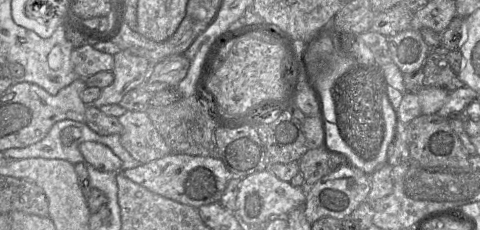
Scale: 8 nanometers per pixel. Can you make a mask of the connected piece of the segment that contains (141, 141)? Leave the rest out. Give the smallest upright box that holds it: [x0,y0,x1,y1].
[118,111,172,164]

